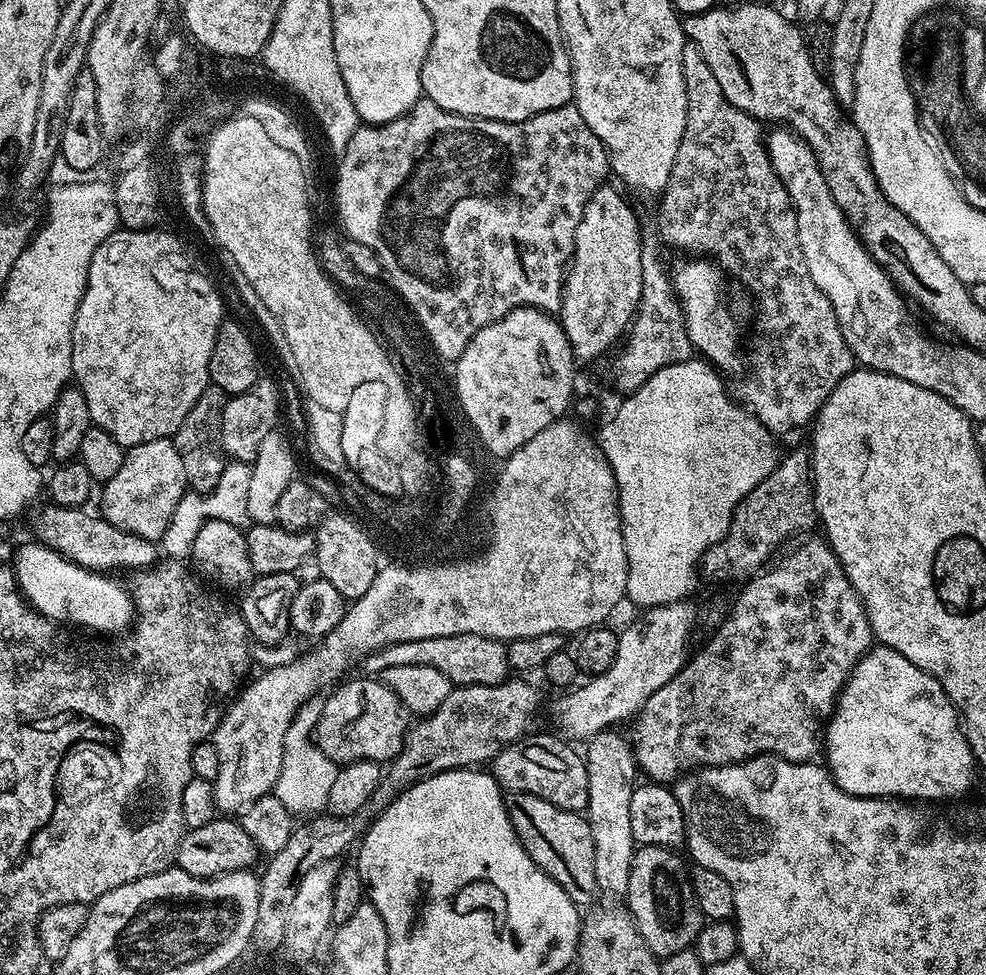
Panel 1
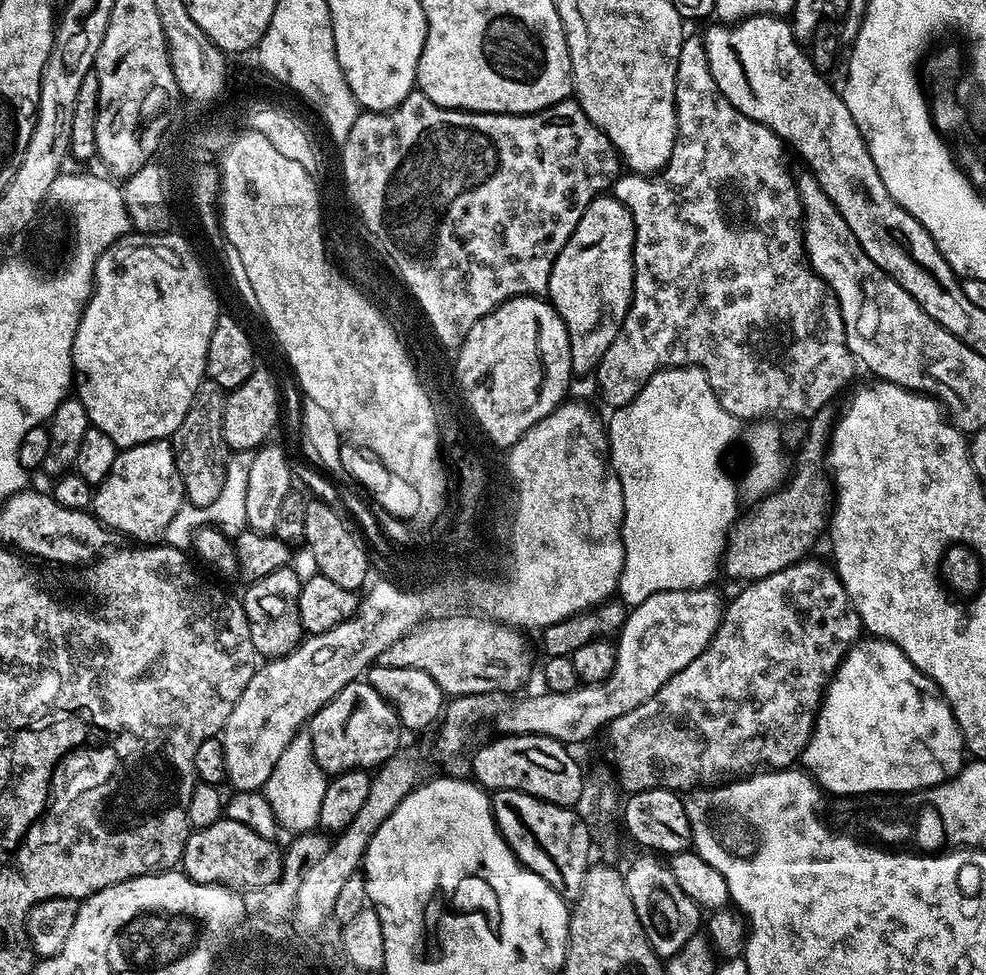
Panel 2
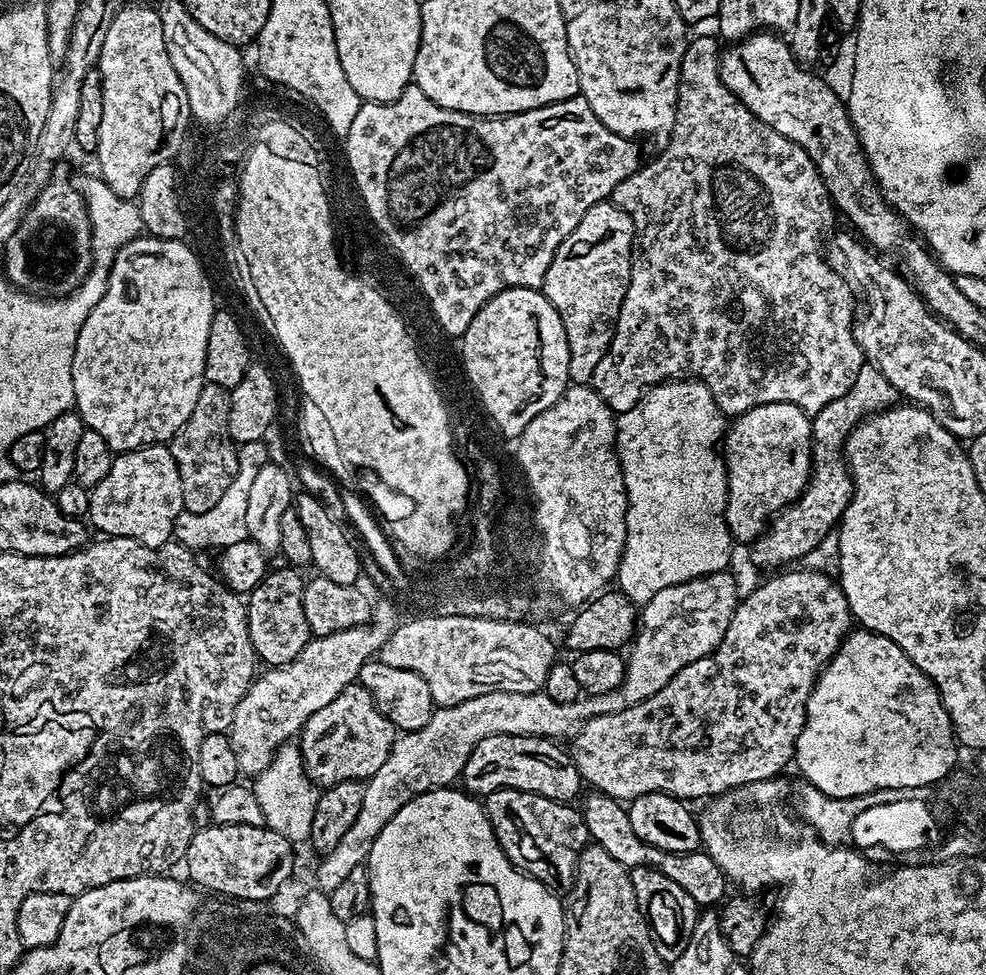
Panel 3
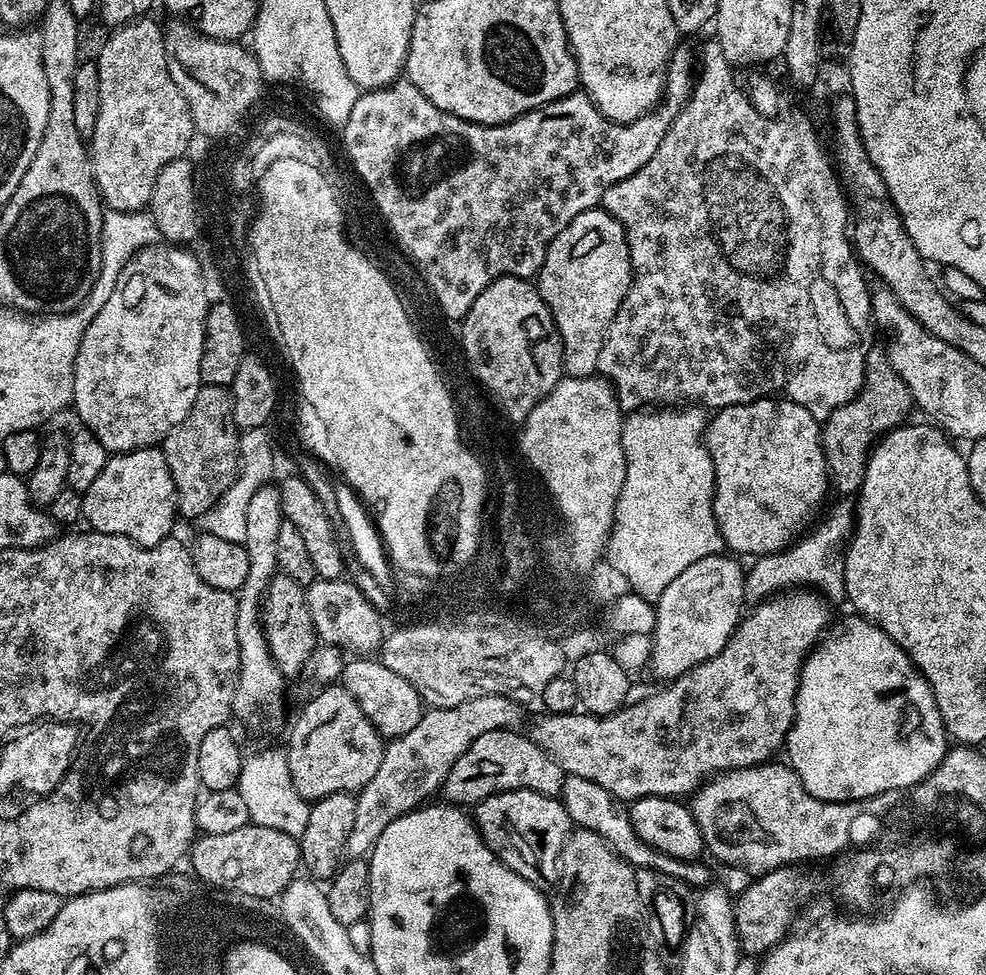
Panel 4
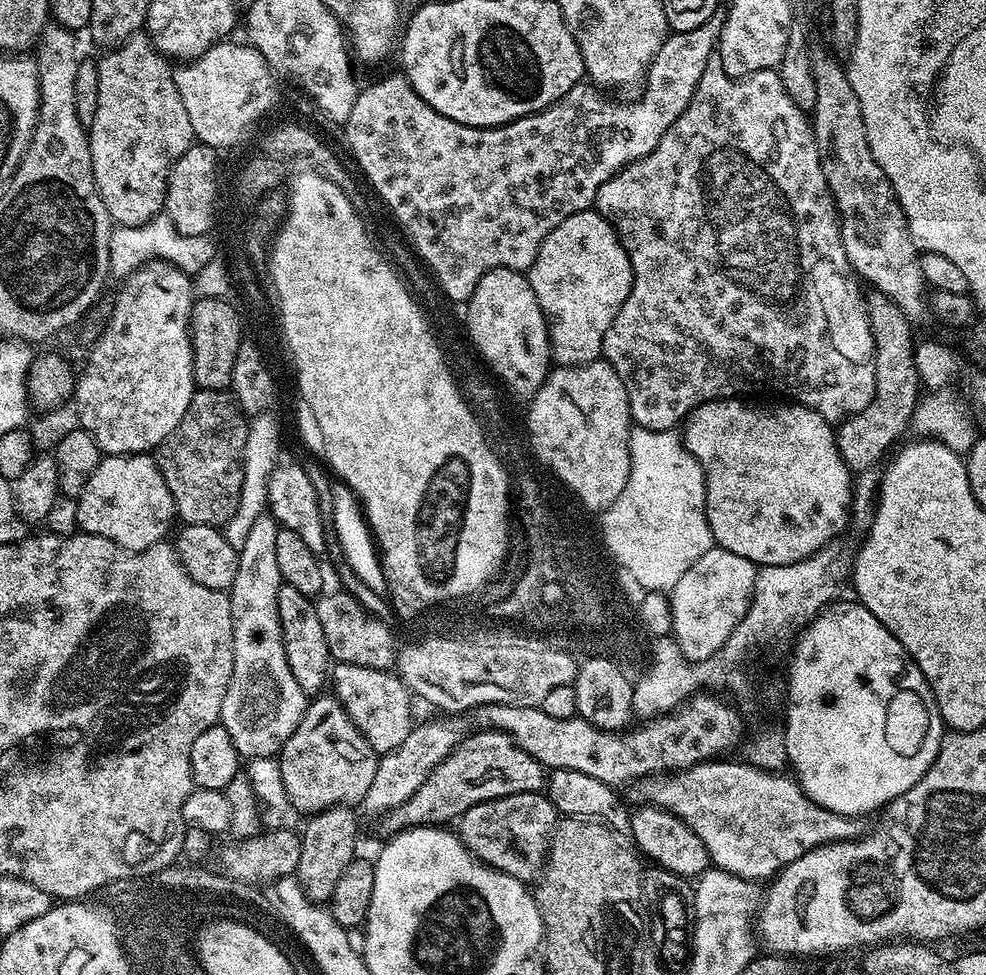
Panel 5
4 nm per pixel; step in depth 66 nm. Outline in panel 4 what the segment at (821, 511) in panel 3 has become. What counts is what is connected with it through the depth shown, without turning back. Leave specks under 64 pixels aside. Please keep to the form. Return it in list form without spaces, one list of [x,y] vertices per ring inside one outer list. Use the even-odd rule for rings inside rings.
[[[869,351],[868,361],[864,367],[864,381],[860,393],[846,406],[838,406],[822,421],[820,444],[824,448],[824,457],[828,463],[828,474],[833,489],[840,494],[856,494],[860,491],[860,483],[864,481],[864,471],[868,465],[868,454],[875,443],[887,432],[899,428],[914,412],[912,395],[898,378],[894,366],[883,351]]]

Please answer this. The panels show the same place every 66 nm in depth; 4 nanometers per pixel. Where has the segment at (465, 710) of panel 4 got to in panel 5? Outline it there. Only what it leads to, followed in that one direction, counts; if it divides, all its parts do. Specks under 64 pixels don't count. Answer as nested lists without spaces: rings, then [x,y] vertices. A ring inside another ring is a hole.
[[[463,719],[428,720],[425,724],[417,723],[404,739],[402,746],[383,753],[376,761],[374,782],[370,782],[370,790],[366,790],[362,801],[362,809],[368,816],[379,818],[384,813],[402,806],[406,798],[410,798],[422,782],[436,769],[440,763],[452,755],[452,750],[460,745],[466,735]]]

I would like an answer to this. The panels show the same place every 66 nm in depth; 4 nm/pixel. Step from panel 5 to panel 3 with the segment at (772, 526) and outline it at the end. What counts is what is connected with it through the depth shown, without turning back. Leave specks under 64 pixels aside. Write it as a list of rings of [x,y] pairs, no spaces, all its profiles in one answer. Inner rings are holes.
[[[786,402],[759,404],[735,417],[727,425],[722,441],[722,459],[728,476],[728,505],[724,511],[724,521],[733,541],[751,542],[765,531],[770,518],[781,508],[787,508],[803,494],[812,475],[812,421],[809,413],[798,406]]]

